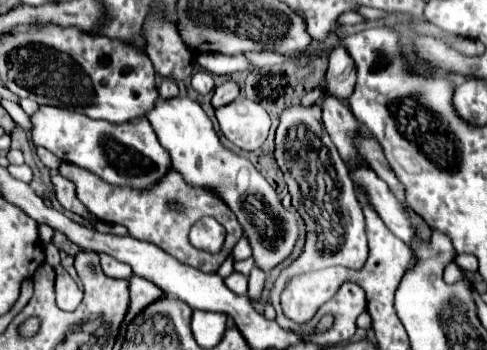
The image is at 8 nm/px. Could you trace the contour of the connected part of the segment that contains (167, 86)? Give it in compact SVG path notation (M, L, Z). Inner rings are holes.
M164 78L162 84L158 86L158 92L160 92L162 98L172 98L172 96L178 94L178 84L172 82L172 78Z

